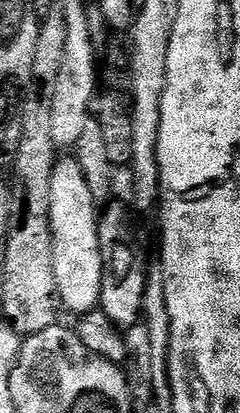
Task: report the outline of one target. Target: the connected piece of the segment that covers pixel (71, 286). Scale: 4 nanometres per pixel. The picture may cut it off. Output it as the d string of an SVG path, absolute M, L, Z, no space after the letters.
M57 158L54 171L50 177L50 229L52 230L52 244L54 245L54 278L58 280L58 297L61 308L65 312L73 311L76 317L86 315L89 311L97 310L102 297L102 249L100 248L100 225L98 222L98 208L94 197L90 197L90 189L86 186L86 177L82 177L82 169L76 164L75 158Z

